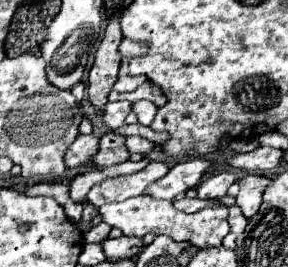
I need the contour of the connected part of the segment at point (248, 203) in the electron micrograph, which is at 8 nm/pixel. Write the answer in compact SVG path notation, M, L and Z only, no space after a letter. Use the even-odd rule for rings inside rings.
M249 174L239 182L239 194L237 194L237 206L241 208L245 218L251 218L253 214L257 214L259 206L261 206L261 196L263 190L267 188L269 178L265 176L257 176L257 174Z

